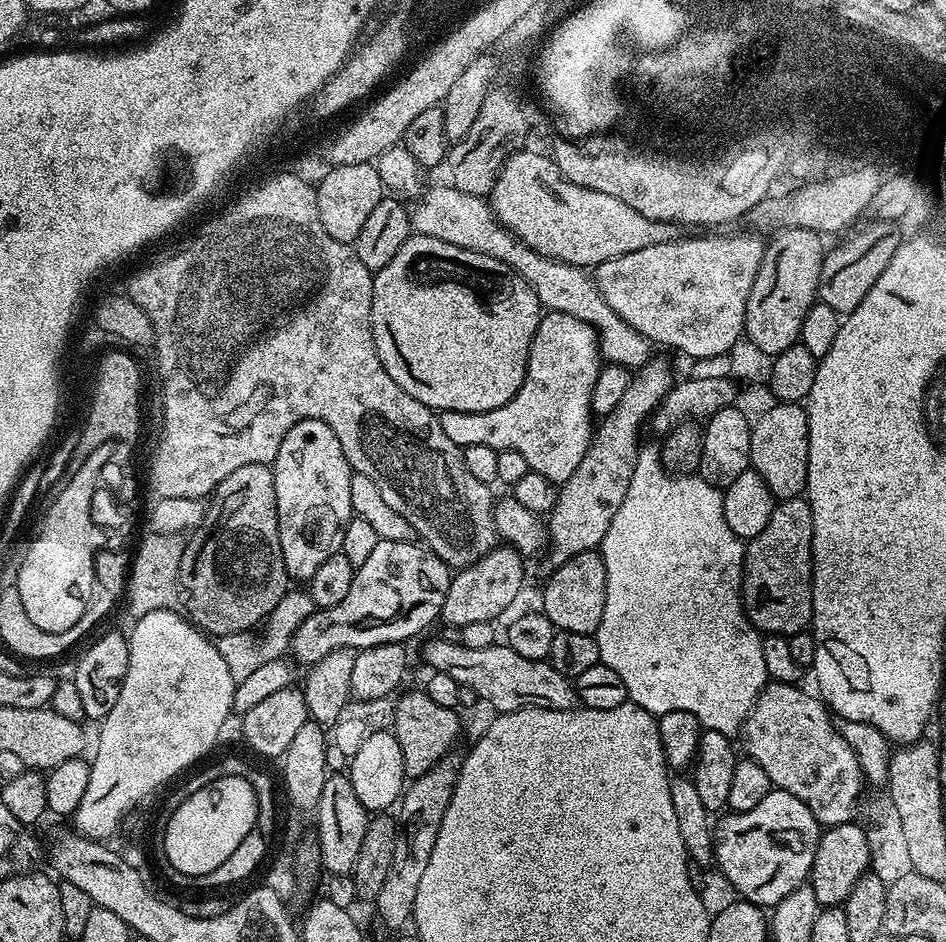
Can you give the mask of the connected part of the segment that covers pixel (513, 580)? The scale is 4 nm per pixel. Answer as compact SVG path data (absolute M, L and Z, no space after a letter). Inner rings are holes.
M497 546L468 568L459 569L446 590L440 616L444 624L465 628L470 622L499 621L499 616L520 596L524 584L525 557L511 546Z

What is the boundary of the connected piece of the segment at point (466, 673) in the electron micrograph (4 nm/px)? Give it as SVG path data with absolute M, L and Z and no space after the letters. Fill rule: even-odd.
M433 638L424 648L424 660L432 672L441 672L462 686L470 686L470 690L474 690L483 703L485 700L490 707L496 708L492 710L497 713L523 708L566 710L578 704L576 689L569 677L558 674L547 660L531 660L522 658L522 654L514 654L514 650L504 642L474 650L474 646Z

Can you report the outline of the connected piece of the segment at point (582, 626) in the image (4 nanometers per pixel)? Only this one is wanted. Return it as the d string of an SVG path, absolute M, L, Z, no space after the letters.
M599 551L574 554L560 568L551 573L544 588L542 611L546 618L562 632L593 635L602 622L602 610L606 610L606 566Z

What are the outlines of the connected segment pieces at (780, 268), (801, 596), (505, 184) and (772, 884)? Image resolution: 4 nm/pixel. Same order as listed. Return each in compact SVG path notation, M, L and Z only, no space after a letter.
M784 228L767 241L750 298L746 298L743 335L768 358L782 355L798 343L802 322L817 303L826 249L825 237L805 228Z
M807 499L777 503L766 530L744 549L742 599L748 621L761 633L793 636L812 623L812 508Z
M528 151L516 152L504 163L492 187L490 203L497 218L530 250L592 270L610 258L681 239L679 223L646 218L610 194L574 186L560 173L551 155Z
M773 788L754 810L729 811L719 820L714 828L714 864L739 899L771 910L809 879L822 825L810 814L810 806L794 794Z

